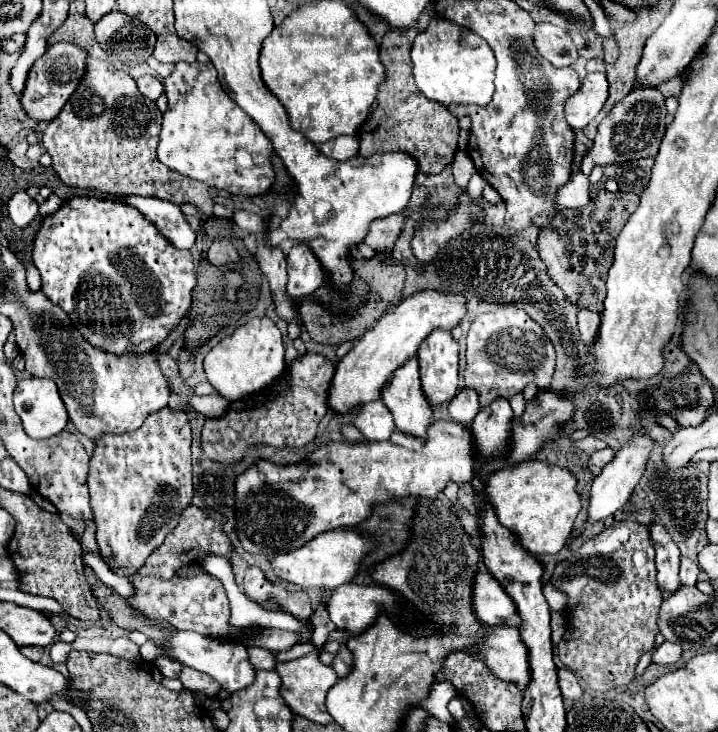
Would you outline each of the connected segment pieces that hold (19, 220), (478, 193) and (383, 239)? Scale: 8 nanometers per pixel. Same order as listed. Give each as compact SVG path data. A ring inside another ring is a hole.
M18 191L8 203L8 215L12 223L20 229L24 229L34 219L36 213L38 213L38 203L26 191Z
M474 173L472 179L470 179L470 183L468 183L468 187L466 187L466 193L468 193L472 199L482 197L482 189L484 189L484 185L486 185L484 177L482 177L480 173Z
M392 215L384 217L380 221L372 221L372 229L366 237L366 245L370 245L374 251L394 251L394 245L402 233L402 227L406 223L406 215Z

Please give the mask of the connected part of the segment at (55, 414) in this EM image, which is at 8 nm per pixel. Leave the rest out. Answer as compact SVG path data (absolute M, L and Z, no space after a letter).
M28 377L16 385L14 407L24 429L34 439L48 439L58 435L66 423L68 413L60 399L54 381Z

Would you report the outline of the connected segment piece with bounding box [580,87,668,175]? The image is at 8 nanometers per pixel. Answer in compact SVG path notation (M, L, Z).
M636 87L622 101L618 101L612 111L598 125L598 133L594 145L588 149L588 155L582 159L580 171L590 175L594 165L610 165L610 163L626 163L632 159L654 157L658 153L660 141L666 129L666 105L664 95L656 87Z

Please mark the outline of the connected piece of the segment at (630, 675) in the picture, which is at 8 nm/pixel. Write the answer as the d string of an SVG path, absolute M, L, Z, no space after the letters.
M622 521L588 539L578 551L572 553L572 557L558 563L554 569L554 587L568 595L568 605L564 609L568 617L568 631L558 643L558 657L592 689L608 691L628 685L634 679L634 669L640 655L654 645L654 637L658 633L656 619L662 605L662 593L656 585L654 555L656 551L650 537L650 527L636 521Z

